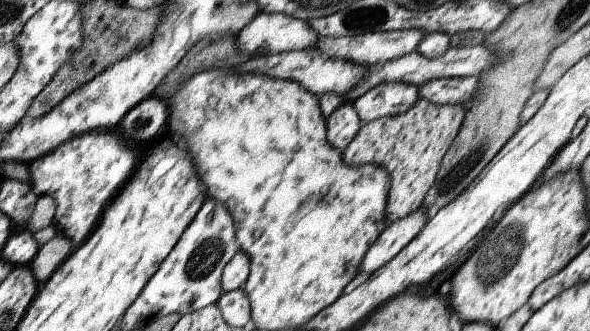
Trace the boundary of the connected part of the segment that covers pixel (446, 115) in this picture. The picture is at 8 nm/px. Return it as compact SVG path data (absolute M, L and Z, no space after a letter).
M421 97L403 114L386 116L363 124L355 138L342 152L343 160L353 168L366 164L376 164L383 167L391 175L391 186L386 206L387 224L406 217L424 204L429 189L435 184L443 157L450 149L451 143L461 128L466 109L461 103L438 105Z

